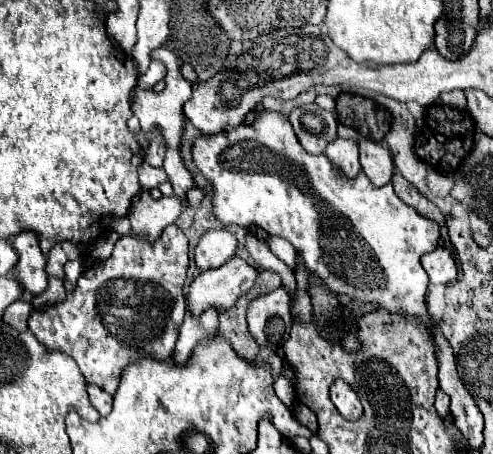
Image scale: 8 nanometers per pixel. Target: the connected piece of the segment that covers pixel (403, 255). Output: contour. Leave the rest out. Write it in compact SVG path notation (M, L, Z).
M262 110L258 112L258 118L256 118L256 126L246 126L246 124L240 124L240 126L234 126L234 128L226 128L222 134L212 134L212 136L200 136L194 140L194 162L198 166L198 170L206 176L208 182L212 182L214 186L214 216L222 222L222 224L238 224L238 226L260 226L262 230L266 230L268 234L274 234L274 236L280 236L280 238L286 238L294 248L296 252L302 256L304 264L308 270L312 270L332 292L336 294L344 294L352 300L364 300L364 302L370 302L382 310L388 310L388 312L398 312L402 316L412 316L416 318L418 322L422 322L424 326L432 328L430 324L430 314L428 314L428 306L426 306L426 290L428 290L428 274L424 272L422 264L420 264L420 256L424 252L432 252L436 246L438 246L438 238L440 238L440 228L436 222L420 216L414 208L410 208L408 204L404 204L396 194L394 194L394 188L392 184L386 184L386 186L372 186L372 182L366 178L366 174L362 174L362 170L358 172L358 178L346 178L328 158L326 154L320 154L320 156L312 156L308 154L302 144L298 142L294 130L292 130L292 124L288 122L288 116L280 114L280 112L268 112L268 110Z

